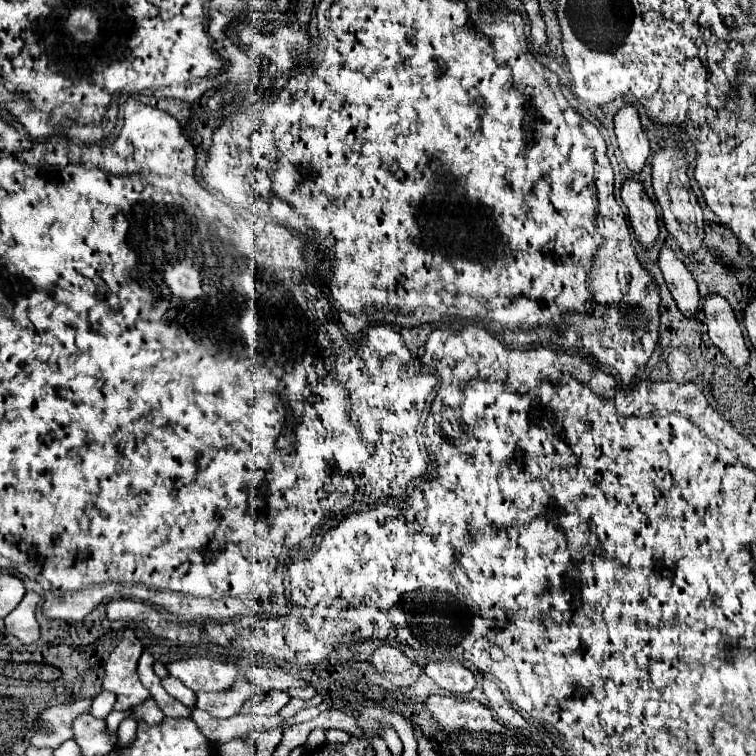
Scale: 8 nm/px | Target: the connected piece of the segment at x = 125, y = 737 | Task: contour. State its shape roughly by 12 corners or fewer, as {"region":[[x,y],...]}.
{"region":[[123,720],[117,736],[119,744],[135,738],[137,720]]}

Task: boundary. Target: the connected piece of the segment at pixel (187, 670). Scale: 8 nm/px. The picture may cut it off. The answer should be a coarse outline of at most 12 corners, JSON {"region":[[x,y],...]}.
{"region":[[213,656],[167,664],[193,692],[227,690],[239,668]]}

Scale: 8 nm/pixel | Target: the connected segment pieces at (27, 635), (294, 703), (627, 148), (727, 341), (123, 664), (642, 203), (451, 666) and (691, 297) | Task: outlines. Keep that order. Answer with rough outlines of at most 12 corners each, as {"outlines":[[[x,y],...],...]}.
{"outlines":[[[27,592],[5,616],[7,632],[25,644],[39,638],[39,594]],[[292,698],[278,712],[282,719],[288,719],[309,706],[300,698]],[[625,104],[613,122],[627,168],[641,172],[649,140],[635,106]],[[717,292],[703,298],[711,342],[737,368],[749,350],[731,304]],[[127,628],[105,662],[103,690],[129,710],[149,696],[135,674],[141,640]],[[625,180],[621,200],[635,236],[651,246],[659,234],[657,208],[639,180]],[[429,662],[423,672],[451,694],[475,688],[461,662]],[[671,246],[659,250],[659,268],[679,310],[699,310],[697,282]]]}

